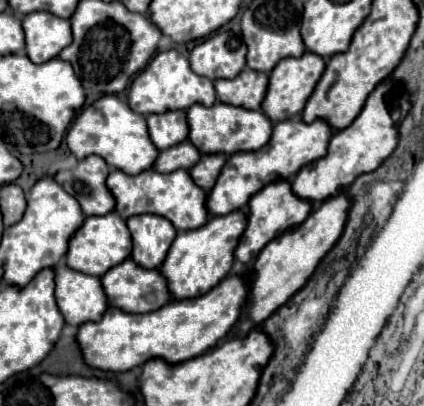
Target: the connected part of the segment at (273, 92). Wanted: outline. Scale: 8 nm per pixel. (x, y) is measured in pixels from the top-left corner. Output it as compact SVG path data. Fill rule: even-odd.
M304 52L298 58L282 58L276 64L276 68L270 72L268 92L266 92L266 98L262 102L264 114L272 122L280 122L280 120L286 120L286 118L292 118L292 116L300 116L302 110L304 110L304 104L310 98L314 86L318 84L324 68L326 68L324 58L314 54L314 52Z

